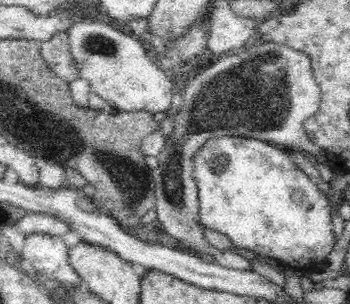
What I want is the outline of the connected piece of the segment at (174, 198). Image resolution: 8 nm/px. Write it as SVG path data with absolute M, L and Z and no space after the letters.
M264 42L249 50L243 48L239 54L233 54L233 56L226 54L216 57L214 63L202 73L189 80L180 81L183 101L175 114L173 135L165 137L165 148L156 157L160 166L152 171L153 181L155 181L156 206L151 217L159 220L162 232L167 232L175 239L184 240L188 248L202 254L210 254L219 266L251 270L251 263L247 258L231 251L219 250L205 239L205 227L199 222L198 184L193 176L193 158L206 140L233 135L264 140L286 149L299 148L312 161L329 163L323 148L317 147L303 130L305 121L319 110L322 98L321 88L312 70L309 54L295 50L288 44Z

